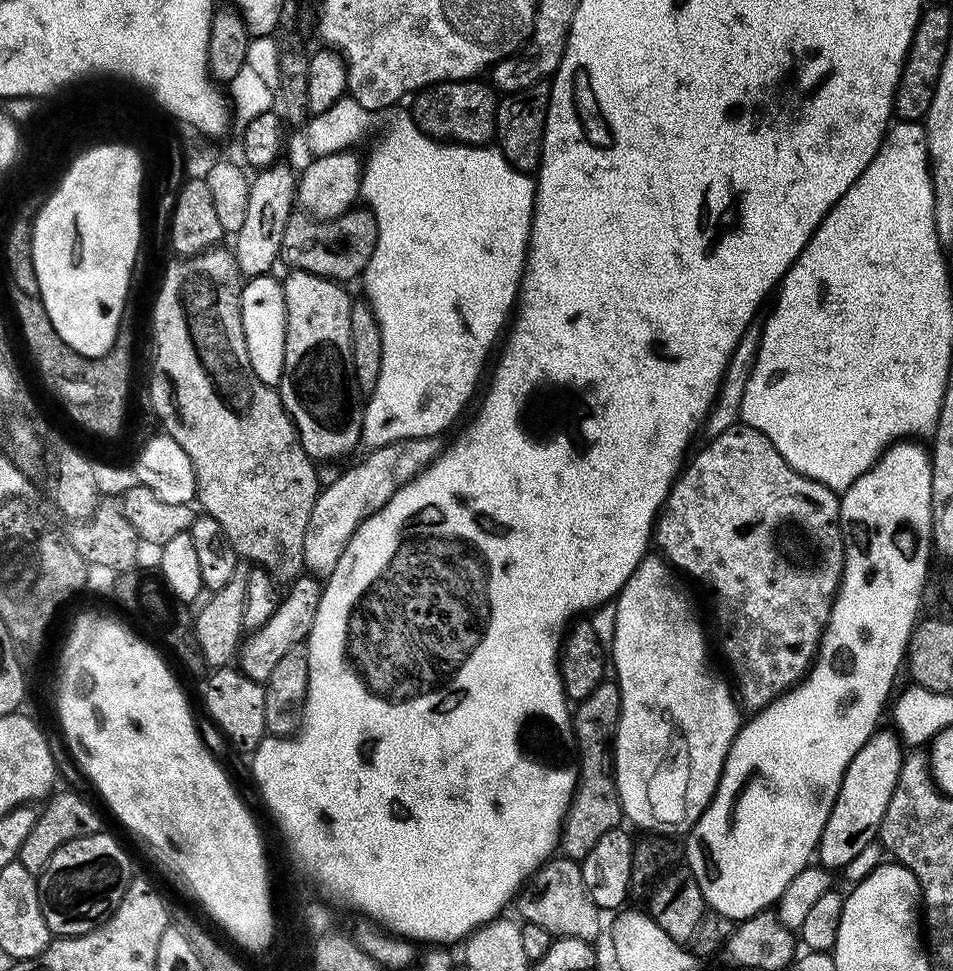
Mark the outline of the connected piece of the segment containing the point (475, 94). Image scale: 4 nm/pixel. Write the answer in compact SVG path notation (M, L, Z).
M479 79L444 80L441 84L429 84L411 97L411 123L421 128L427 136L450 144L467 144L469 146L488 146L493 143L496 134L496 101L498 93L491 83L479 84Z

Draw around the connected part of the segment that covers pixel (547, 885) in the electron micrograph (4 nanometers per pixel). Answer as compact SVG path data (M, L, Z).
M552 858L541 864L515 897L514 908L520 911L519 919L542 926L554 938L565 936L595 941L600 932L602 910L596 905L594 898L590 898L586 882L582 882L579 863L567 858L556 859Z

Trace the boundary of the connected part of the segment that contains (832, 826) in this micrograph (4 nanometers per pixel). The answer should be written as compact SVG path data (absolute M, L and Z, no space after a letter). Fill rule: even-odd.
M892 730L873 732L862 746L862 750L854 754L850 766L846 766L838 798L830 810L830 818L826 818L826 826L820 835L819 867L844 870L866 846L879 837L882 818L886 814L886 806L890 806L890 798L894 794L894 786L898 782L905 755L900 737Z

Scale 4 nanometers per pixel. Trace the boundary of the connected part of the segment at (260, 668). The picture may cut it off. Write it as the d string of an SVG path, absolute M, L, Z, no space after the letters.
M301 574L289 588L292 589L289 590L288 596L286 592L274 614L270 614L270 622L266 622L266 626L249 631L239 645L238 667L246 674L246 678L267 682L270 678L270 670L278 666L278 661L288 651L303 645L308 635L312 633L314 616L318 614L318 606L324 593L324 584L311 574Z

